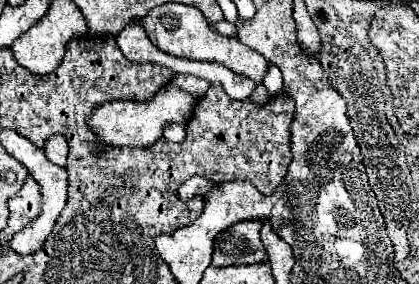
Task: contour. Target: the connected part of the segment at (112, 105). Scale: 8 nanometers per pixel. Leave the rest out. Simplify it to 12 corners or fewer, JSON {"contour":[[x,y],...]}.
{"contour":[[168,82],[150,100],[112,100],[88,128],[110,148],[146,148],[186,122],[192,96]]}

